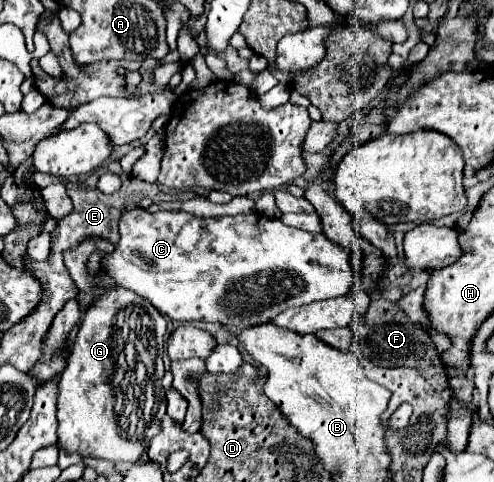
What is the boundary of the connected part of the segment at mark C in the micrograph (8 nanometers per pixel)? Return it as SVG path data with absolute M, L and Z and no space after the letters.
M134 209L124 213L118 224L120 233L120 244L118 248L110 255L104 256L100 261L100 269L116 283L128 289L134 289L138 295L146 297L162 315L170 317L172 321L180 321L180 323L188 323L188 321L204 321L204 323L220 323L220 325L228 325L228 327L236 327L236 329L248 329L254 325L262 325L266 321L272 321L278 313L290 309L290 307L300 307L300 305L308 305L314 301L322 301L322 299L334 299L334 297L342 297L348 293L348 289L354 285L354 267L352 267L352 253L330 243L322 233L308 233L302 229L294 229L284 225L280 219L270 219L266 215L234 215L234 217L196 217L192 213L186 211L158 211L158 213L148 213L144 209Z

